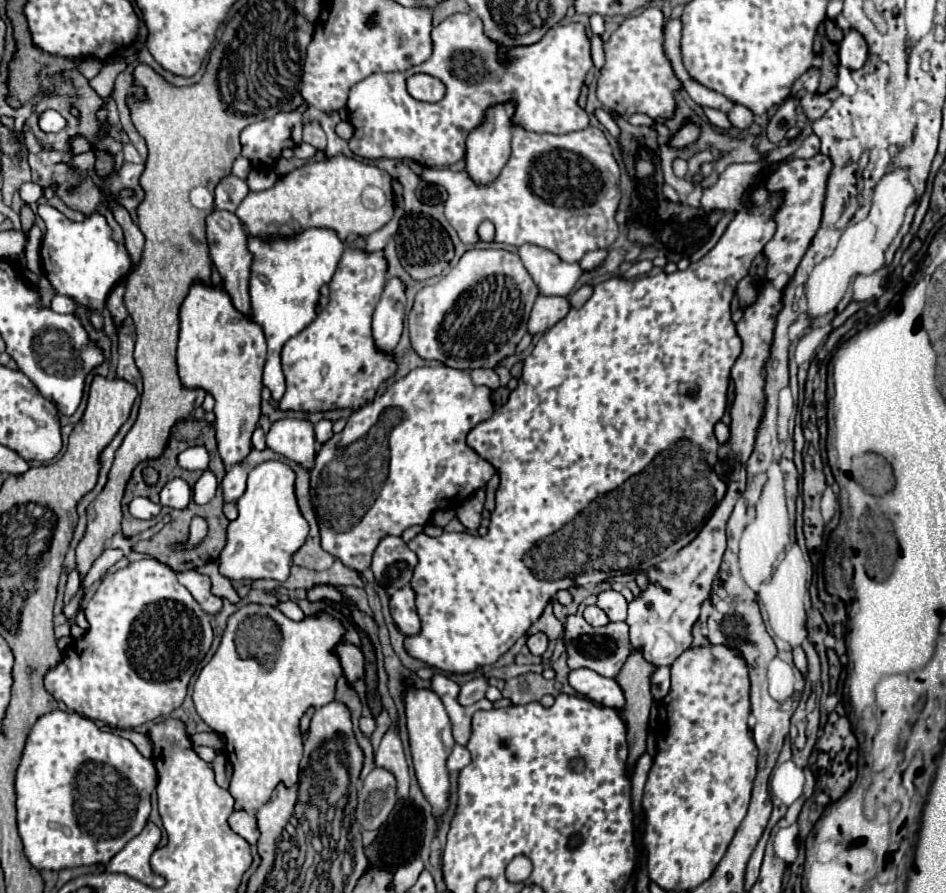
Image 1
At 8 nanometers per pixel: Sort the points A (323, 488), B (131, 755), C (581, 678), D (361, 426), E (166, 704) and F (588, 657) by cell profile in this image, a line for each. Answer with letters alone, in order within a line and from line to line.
A D
B
C
E
F

